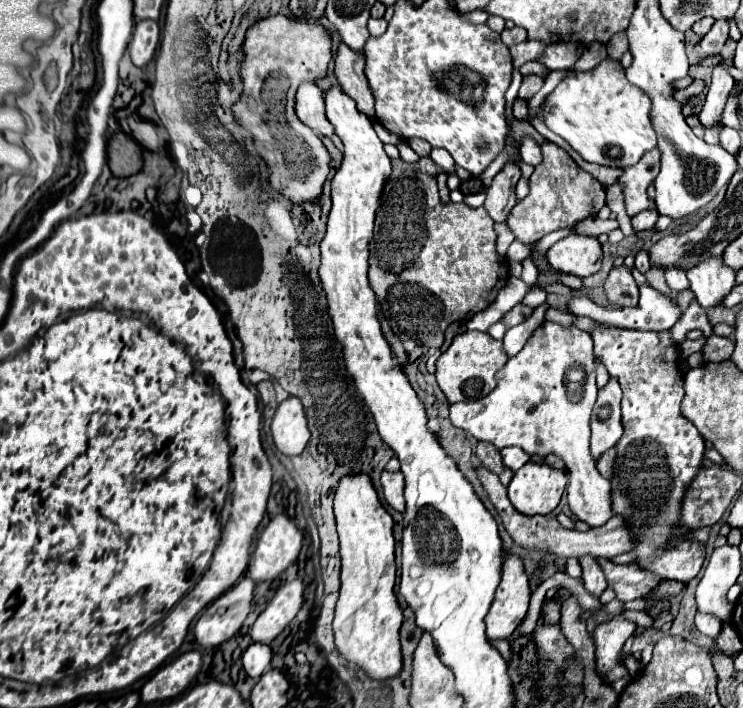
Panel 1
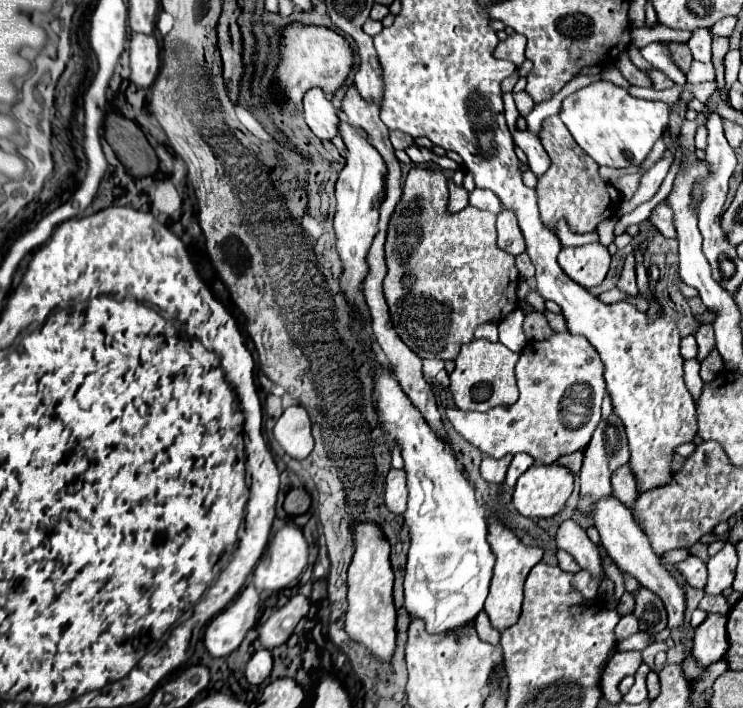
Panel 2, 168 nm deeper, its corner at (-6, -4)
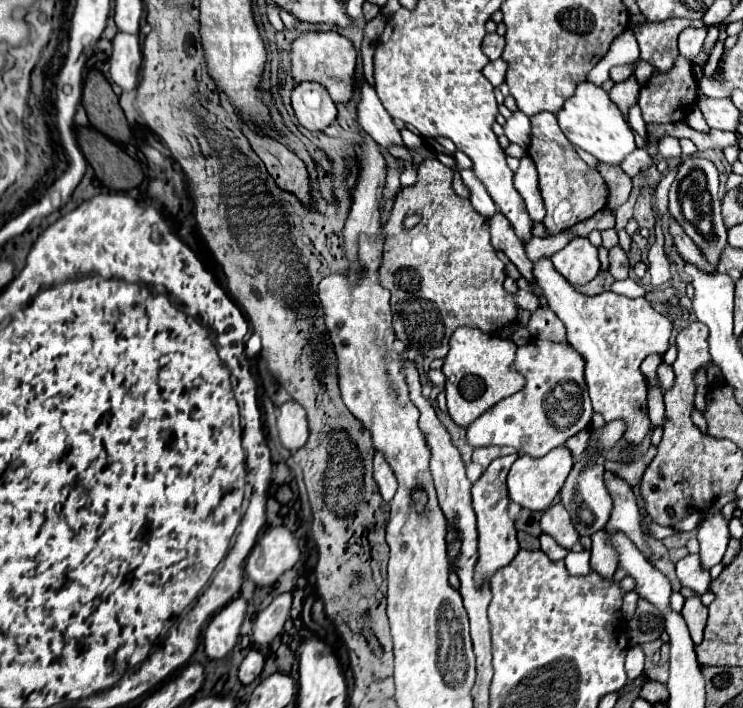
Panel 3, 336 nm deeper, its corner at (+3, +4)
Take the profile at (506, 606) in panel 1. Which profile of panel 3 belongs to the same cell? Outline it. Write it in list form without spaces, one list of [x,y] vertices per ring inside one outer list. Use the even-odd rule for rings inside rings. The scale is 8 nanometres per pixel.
[[[507,455],[507,457],[495,459],[471,489],[473,509],[475,509],[475,515],[477,515],[477,531],[479,531],[479,561],[477,561],[477,567],[475,567],[475,583],[477,585],[489,583],[491,577],[501,567],[507,567],[521,549],[517,535],[515,535],[513,521],[507,515],[509,495],[507,495],[507,485],[505,485],[505,477],[507,477],[507,473],[509,473],[509,469],[511,469],[511,465],[517,457],[519,455]]]

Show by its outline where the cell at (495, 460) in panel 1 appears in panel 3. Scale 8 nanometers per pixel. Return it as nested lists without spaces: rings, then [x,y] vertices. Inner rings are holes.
[[[483,447],[483,449],[475,449],[473,451],[471,461],[477,463],[477,465],[481,465],[483,469],[487,469],[493,459],[509,455],[509,453],[515,453],[515,449],[513,447]]]

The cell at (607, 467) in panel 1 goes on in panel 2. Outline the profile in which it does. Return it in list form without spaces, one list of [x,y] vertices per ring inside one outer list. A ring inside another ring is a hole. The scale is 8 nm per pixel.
[[[628,465],[620,467],[618,471],[614,471],[612,489],[614,489],[614,497],[618,497],[620,503],[624,503],[626,507],[634,509],[638,493],[636,493],[636,479],[634,479],[634,475],[632,475]]]

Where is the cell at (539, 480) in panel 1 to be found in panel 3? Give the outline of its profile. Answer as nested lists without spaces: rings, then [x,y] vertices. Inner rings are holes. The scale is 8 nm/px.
[[[563,445],[553,449],[553,451],[549,451],[545,457],[539,457],[539,459],[529,457],[529,455],[519,457],[511,465],[511,471],[507,475],[509,499],[519,503],[521,507],[531,509],[531,511],[545,511],[547,507],[551,507],[553,499],[559,495],[559,489],[565,483],[571,467],[573,467],[573,457],[571,457],[569,449],[563,447]]]

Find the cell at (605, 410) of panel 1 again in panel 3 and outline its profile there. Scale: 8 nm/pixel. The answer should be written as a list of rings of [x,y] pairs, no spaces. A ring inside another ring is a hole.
[[[609,421],[603,427],[593,429],[585,455],[583,455],[583,461],[575,463],[567,481],[561,487],[561,503],[569,511],[571,521],[575,525],[575,529],[579,531],[579,535],[591,537],[595,531],[601,531],[607,525],[607,519],[611,515],[611,495],[603,483],[605,461],[607,461],[605,455],[619,443],[623,433],[625,433],[625,423],[621,423],[621,421]]]

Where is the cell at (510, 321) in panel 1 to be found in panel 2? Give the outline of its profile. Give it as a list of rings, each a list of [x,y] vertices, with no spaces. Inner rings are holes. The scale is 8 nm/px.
[[[532,311],[532,313],[526,315],[524,333],[526,333],[528,341],[542,341],[542,339],[548,339],[550,335],[554,335],[554,331],[548,325],[546,317],[542,313],[538,313],[538,311]]]

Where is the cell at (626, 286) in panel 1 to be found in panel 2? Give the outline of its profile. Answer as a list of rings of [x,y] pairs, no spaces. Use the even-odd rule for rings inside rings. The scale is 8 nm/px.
[[[630,253],[624,261],[624,271],[620,275],[618,281],[618,289],[622,289],[624,293],[628,293],[630,297],[638,295],[638,287],[636,287],[636,273],[634,273],[634,255]]]

